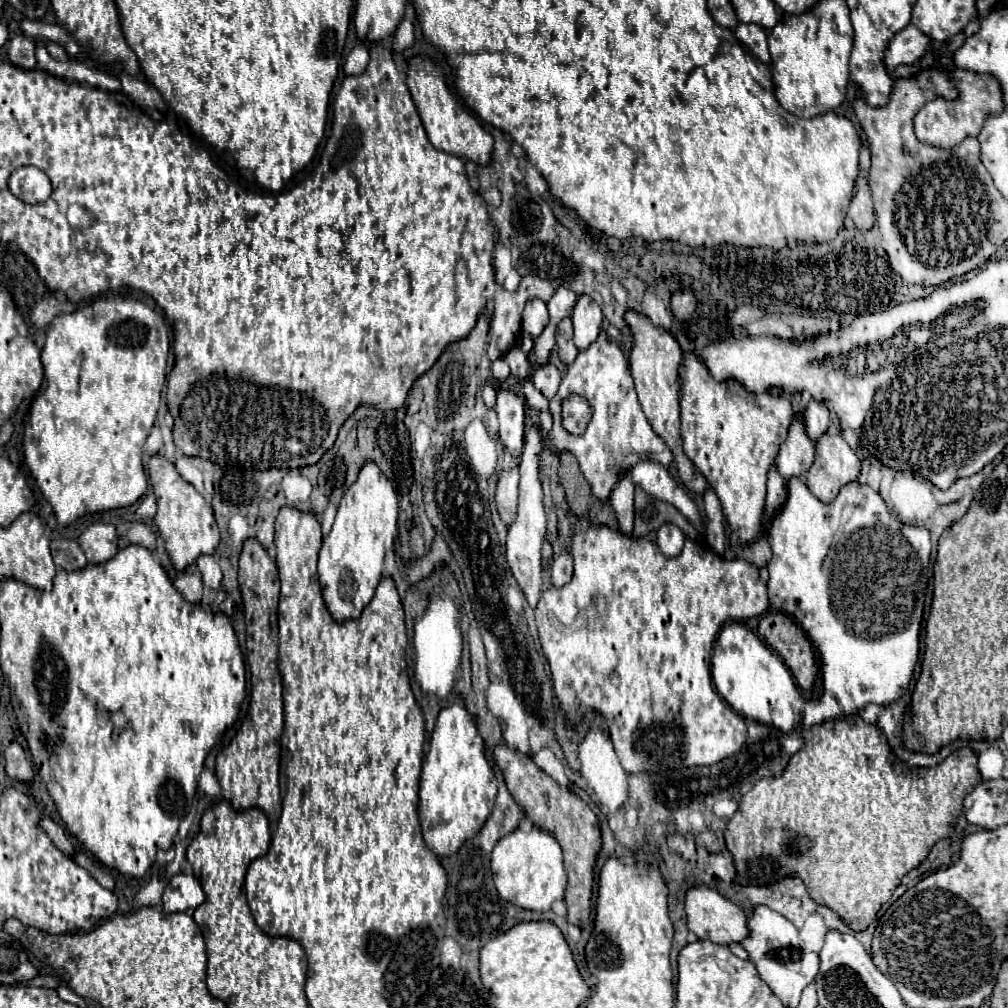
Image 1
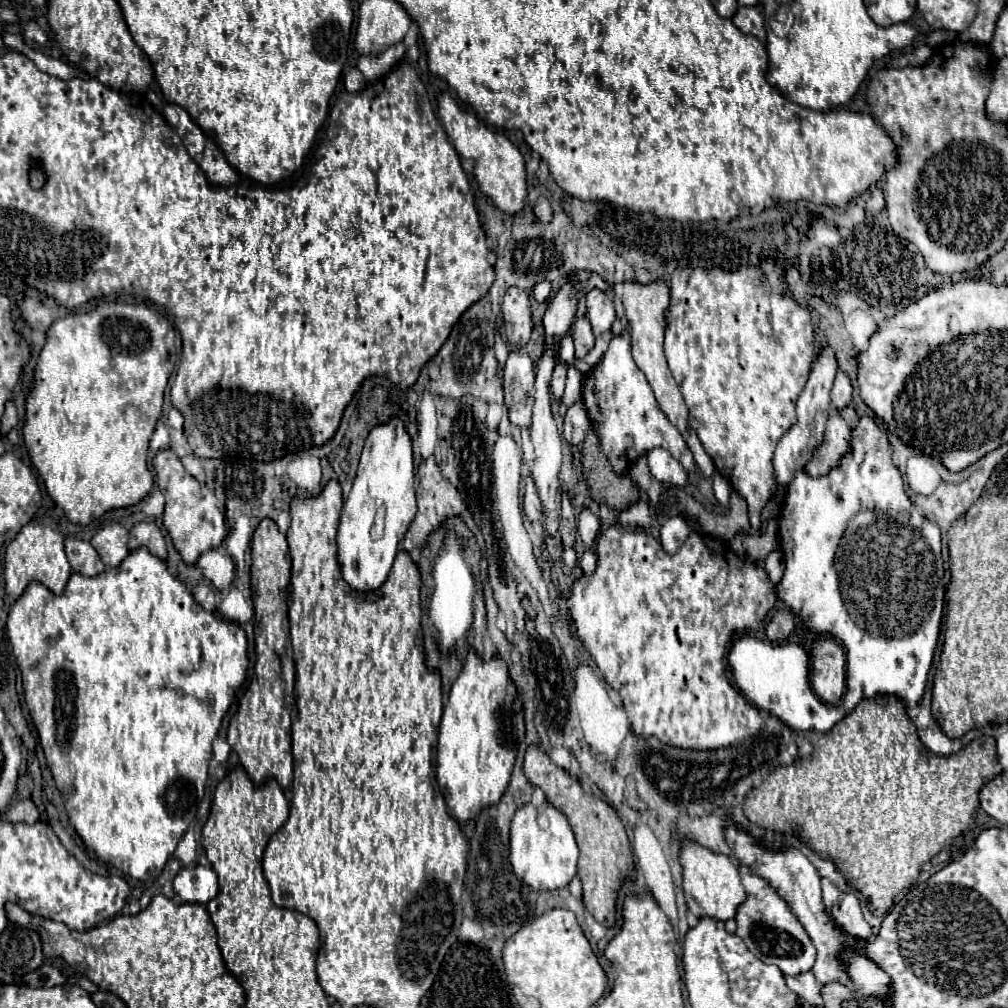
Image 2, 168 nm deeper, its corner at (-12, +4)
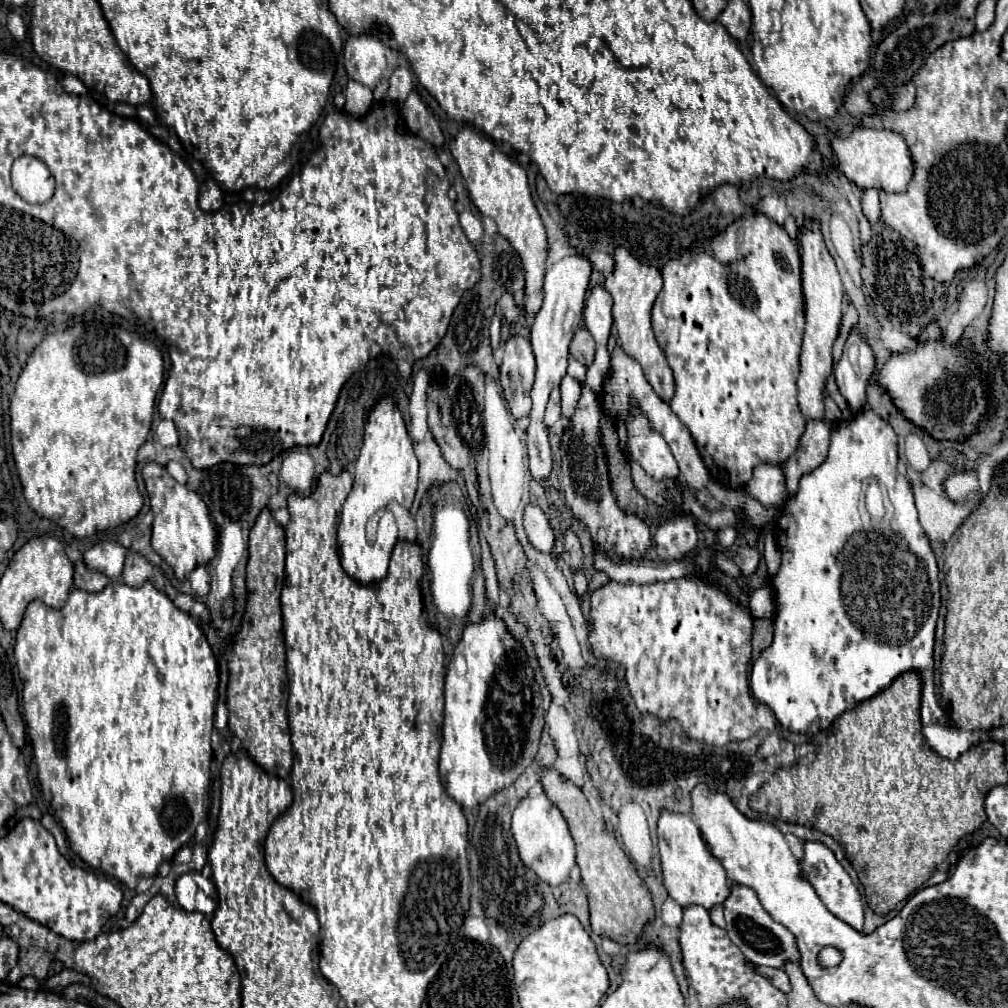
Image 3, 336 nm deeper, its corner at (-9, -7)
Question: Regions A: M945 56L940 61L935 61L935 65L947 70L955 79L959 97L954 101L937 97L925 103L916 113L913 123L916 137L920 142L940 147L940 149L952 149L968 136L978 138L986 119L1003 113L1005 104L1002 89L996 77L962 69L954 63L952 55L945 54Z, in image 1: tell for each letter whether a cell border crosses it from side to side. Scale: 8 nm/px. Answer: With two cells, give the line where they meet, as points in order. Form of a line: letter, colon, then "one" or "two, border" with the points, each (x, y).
A: one

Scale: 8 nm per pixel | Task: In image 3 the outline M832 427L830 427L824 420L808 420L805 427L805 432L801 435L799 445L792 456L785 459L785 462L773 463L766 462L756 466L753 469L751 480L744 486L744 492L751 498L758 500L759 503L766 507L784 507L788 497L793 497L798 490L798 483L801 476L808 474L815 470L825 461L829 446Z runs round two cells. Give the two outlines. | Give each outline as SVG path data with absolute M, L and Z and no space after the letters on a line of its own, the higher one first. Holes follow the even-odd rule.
M822 419L808 420L796 451L785 462L779 462L784 472L788 497L793 497L797 492L801 476L815 470L825 461L831 430L832 427Z
M766 462L753 469L751 480L744 492L766 507L784 507L788 501L786 482L779 463Z

